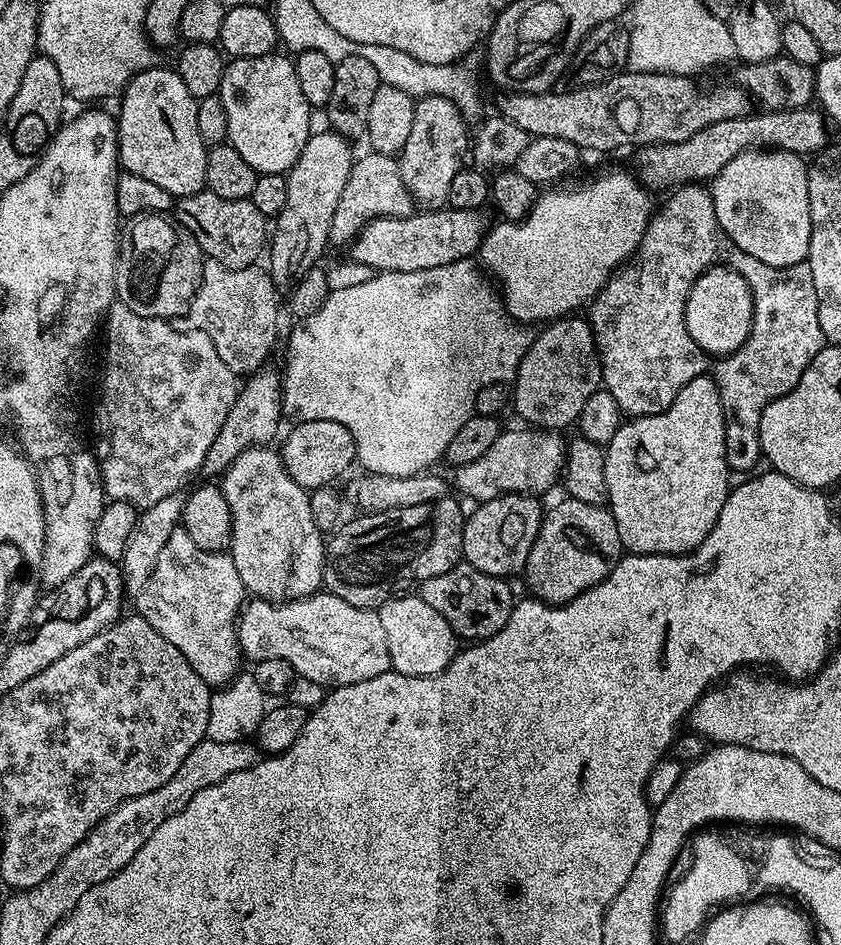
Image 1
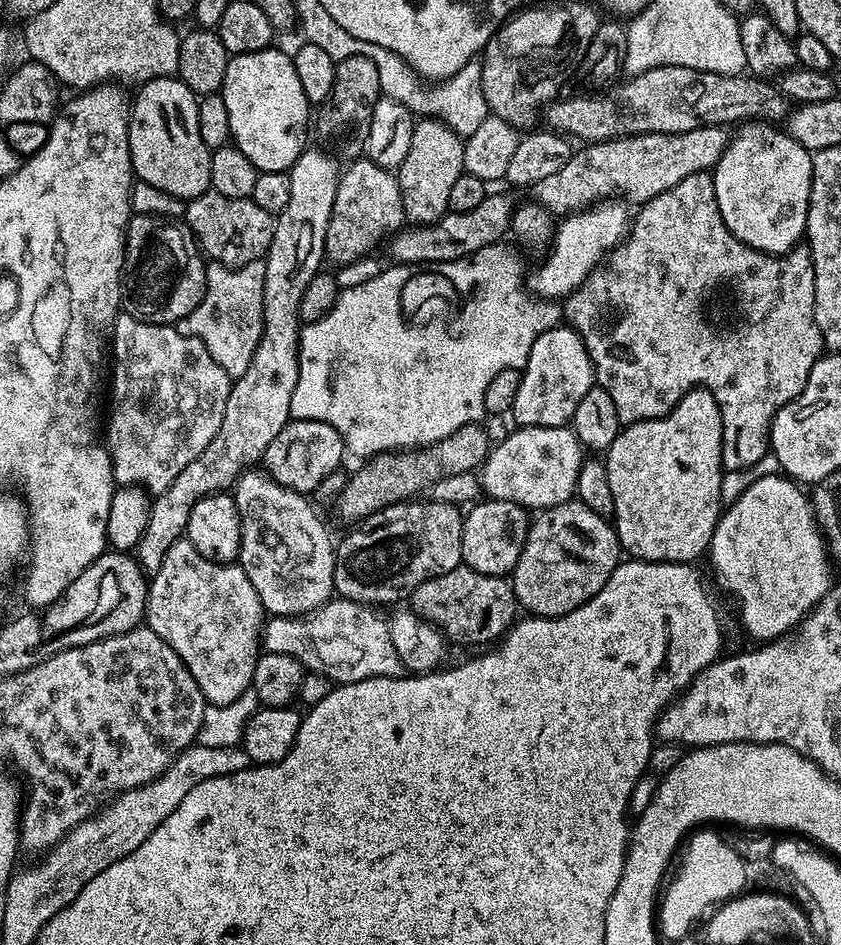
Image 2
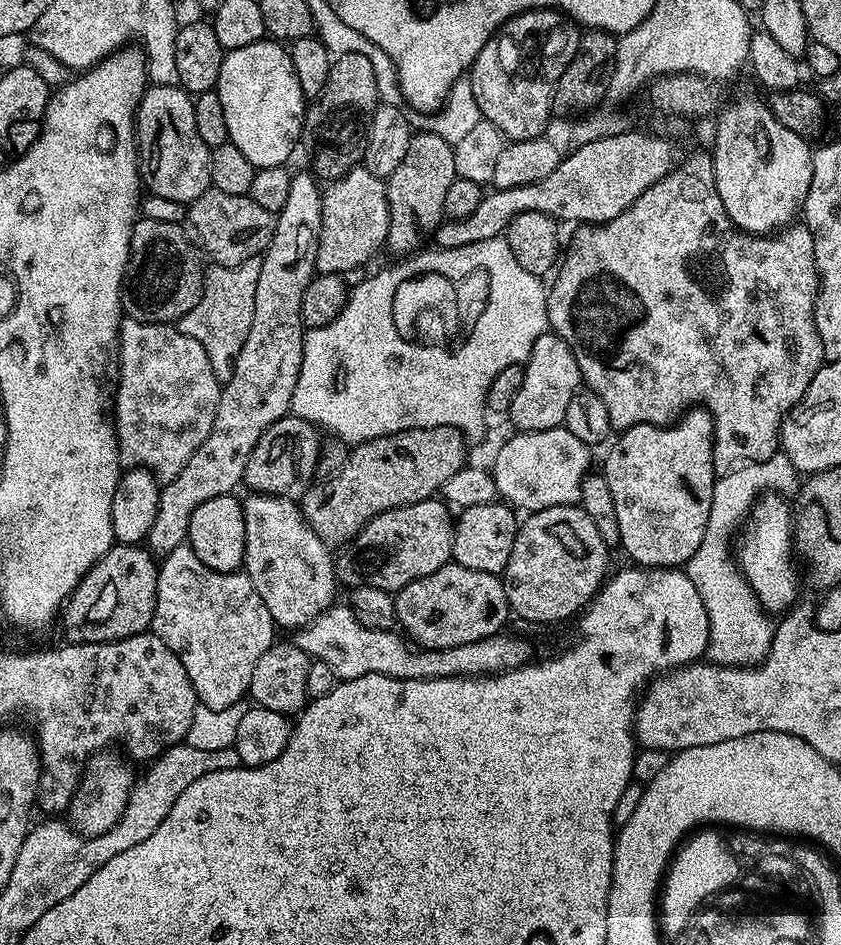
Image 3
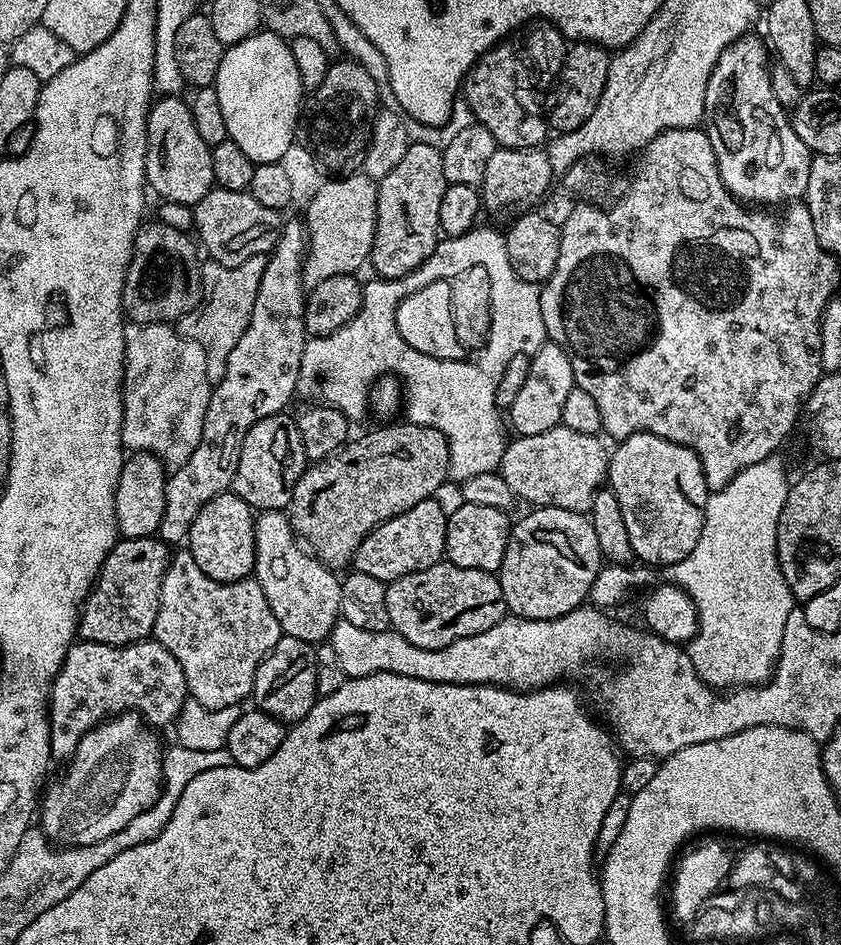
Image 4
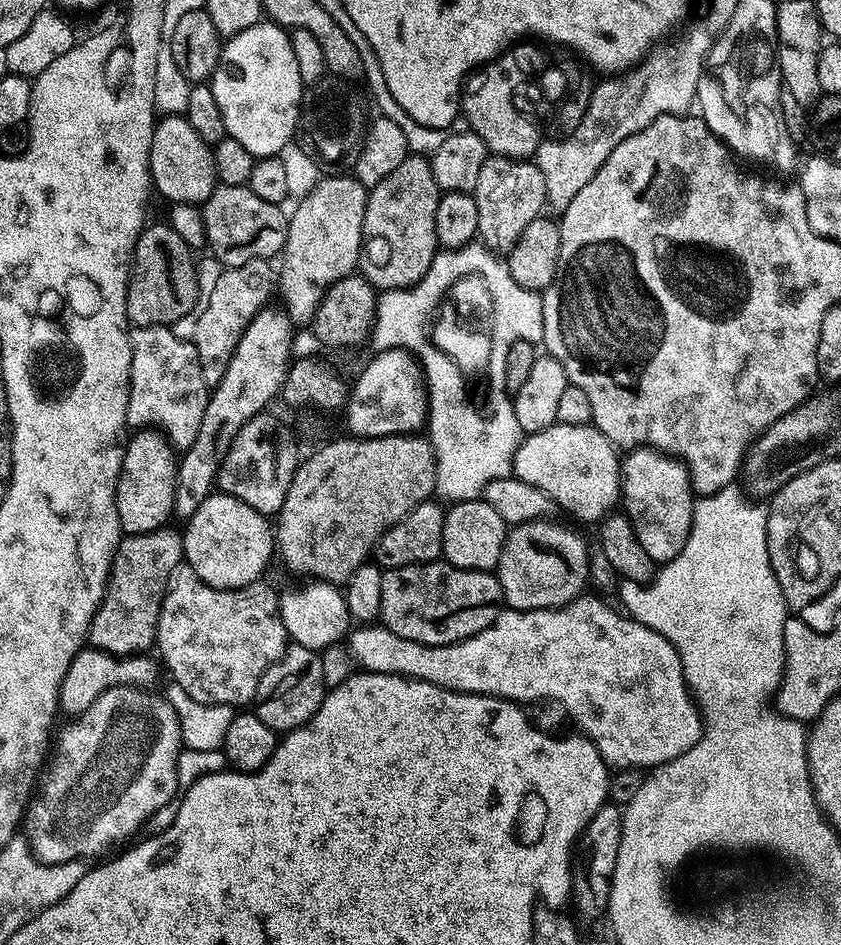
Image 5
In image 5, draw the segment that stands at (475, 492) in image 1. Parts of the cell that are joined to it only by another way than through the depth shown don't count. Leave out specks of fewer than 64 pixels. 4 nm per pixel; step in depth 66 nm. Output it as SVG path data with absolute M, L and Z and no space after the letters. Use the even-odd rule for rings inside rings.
M554 423L546 430L525 435L521 439L512 459L512 470L522 482L534 486L548 496L557 509L565 508L576 520L599 522L617 507L621 499L620 461L616 445L609 442L592 424L566 426Z

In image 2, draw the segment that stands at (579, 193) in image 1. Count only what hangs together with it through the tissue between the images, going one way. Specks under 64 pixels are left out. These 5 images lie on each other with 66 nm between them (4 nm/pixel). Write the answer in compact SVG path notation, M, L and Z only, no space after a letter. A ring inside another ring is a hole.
M613 198L601 200L583 212L573 212L563 217L554 228L554 239L550 244L552 253L537 266L533 276L527 277L527 287L537 297L549 302L559 301L578 290L578 286L582 286L582 282L600 265L605 255L627 236L630 227L628 211L629 205L623 199Z

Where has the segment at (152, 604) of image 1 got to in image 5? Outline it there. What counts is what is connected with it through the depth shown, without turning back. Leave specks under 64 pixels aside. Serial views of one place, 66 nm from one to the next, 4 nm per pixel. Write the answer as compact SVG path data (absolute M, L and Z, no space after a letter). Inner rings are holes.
M182 562L174 566L168 579L168 590L164 593L162 610L158 614L155 647L160 648L159 659L167 675L168 672L172 675L171 683L182 686L182 690L186 690L194 702L248 706L257 699L256 691L262 674L266 674L268 667L279 660L289 643L288 632L282 626L277 589L264 583L257 582L234 590L218 590L206 586L206 582L194 574L190 565Z

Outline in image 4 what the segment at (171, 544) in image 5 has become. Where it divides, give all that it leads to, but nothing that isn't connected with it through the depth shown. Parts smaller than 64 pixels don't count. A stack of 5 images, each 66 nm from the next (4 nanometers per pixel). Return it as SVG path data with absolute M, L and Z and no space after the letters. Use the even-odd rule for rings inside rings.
M156 536L117 539L80 610L79 639L95 644L136 644L139 640L149 639L156 627L162 578L169 559L169 545Z

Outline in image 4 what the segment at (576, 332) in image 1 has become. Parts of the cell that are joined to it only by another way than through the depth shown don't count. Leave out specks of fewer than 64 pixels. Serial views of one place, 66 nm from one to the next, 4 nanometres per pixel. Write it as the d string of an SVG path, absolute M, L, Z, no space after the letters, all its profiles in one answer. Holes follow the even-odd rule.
M544 342L531 353L530 357L526 382L523 383L512 408L506 412L507 419L508 416L512 419L513 433L516 436L546 434L546 430L557 427L562 418L562 406L566 403L570 390L576 387L574 370L570 366L566 350L562 350L554 343Z

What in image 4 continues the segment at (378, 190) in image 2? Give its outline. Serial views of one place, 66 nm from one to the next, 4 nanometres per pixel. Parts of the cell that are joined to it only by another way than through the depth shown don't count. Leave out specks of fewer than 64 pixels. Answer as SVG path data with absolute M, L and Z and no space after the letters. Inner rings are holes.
M363 174L328 178L307 202L302 223L308 233L308 251L304 253L304 286L310 290L326 278L338 274L351 276L369 263L376 229L376 185Z

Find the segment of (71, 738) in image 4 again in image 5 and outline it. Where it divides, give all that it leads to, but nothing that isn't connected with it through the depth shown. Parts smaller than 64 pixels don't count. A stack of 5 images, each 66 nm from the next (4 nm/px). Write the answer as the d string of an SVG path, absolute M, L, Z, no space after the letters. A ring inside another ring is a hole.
M85 646L81 648L79 654L74 658L74 662L70 662L70 670L66 670L66 678L60 687L60 706L59 711L68 715L68 718L75 718L87 710L102 693L111 688L123 688L125 686L135 688L137 690L148 690L148 687L159 678L160 672L162 676L162 668L155 659L151 660L151 655L137 654L135 656L112 656L109 652L101 652L98 648Z

